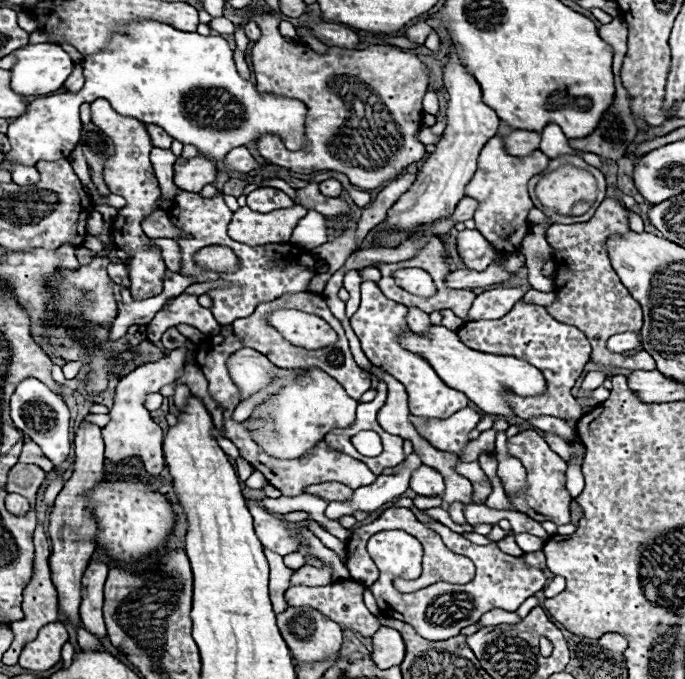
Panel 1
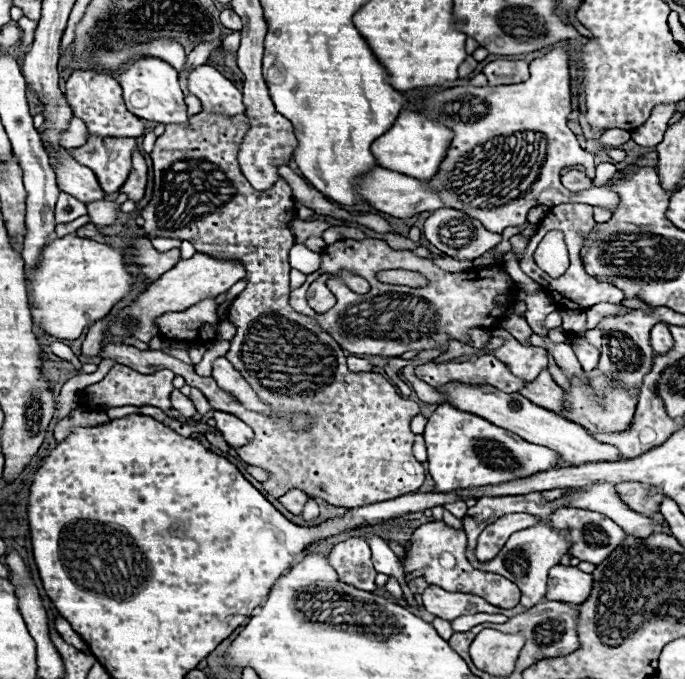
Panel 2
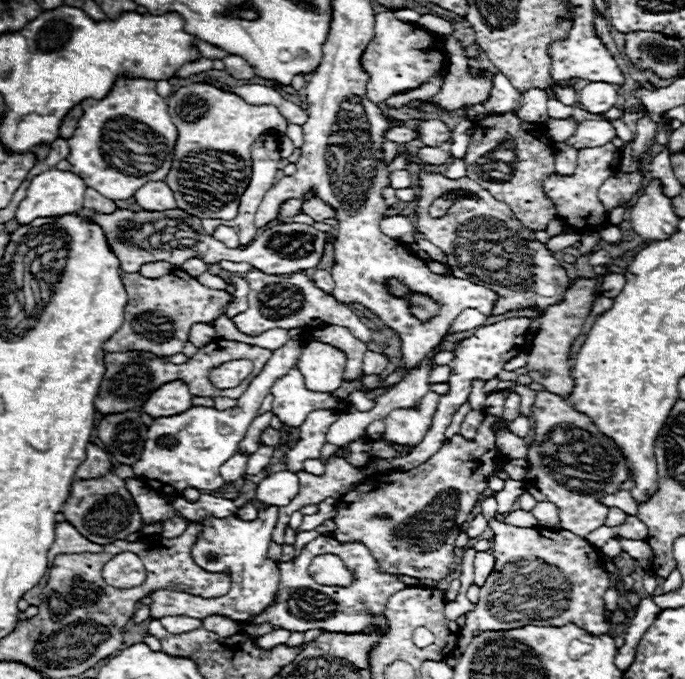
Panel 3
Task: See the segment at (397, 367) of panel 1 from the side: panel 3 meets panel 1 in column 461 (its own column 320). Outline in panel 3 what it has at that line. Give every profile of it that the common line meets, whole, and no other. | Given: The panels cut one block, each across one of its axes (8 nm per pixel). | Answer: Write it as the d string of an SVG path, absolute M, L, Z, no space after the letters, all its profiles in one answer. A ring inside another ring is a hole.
M292 368L272 386L272 412L282 420L282 424L298 428L306 416L314 410L336 410L346 412L350 404L344 398L336 398L332 392L312 392L304 386L304 376L298 368Z

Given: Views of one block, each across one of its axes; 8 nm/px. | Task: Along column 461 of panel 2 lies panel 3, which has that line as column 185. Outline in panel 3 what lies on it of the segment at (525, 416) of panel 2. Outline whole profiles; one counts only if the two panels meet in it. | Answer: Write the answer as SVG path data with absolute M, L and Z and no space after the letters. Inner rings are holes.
M172 380L168 384L162 384L158 390L154 390L150 398L144 402L142 410L152 418L170 416L170 414L188 410L192 406L190 400L192 400L192 394L188 392L186 382Z

